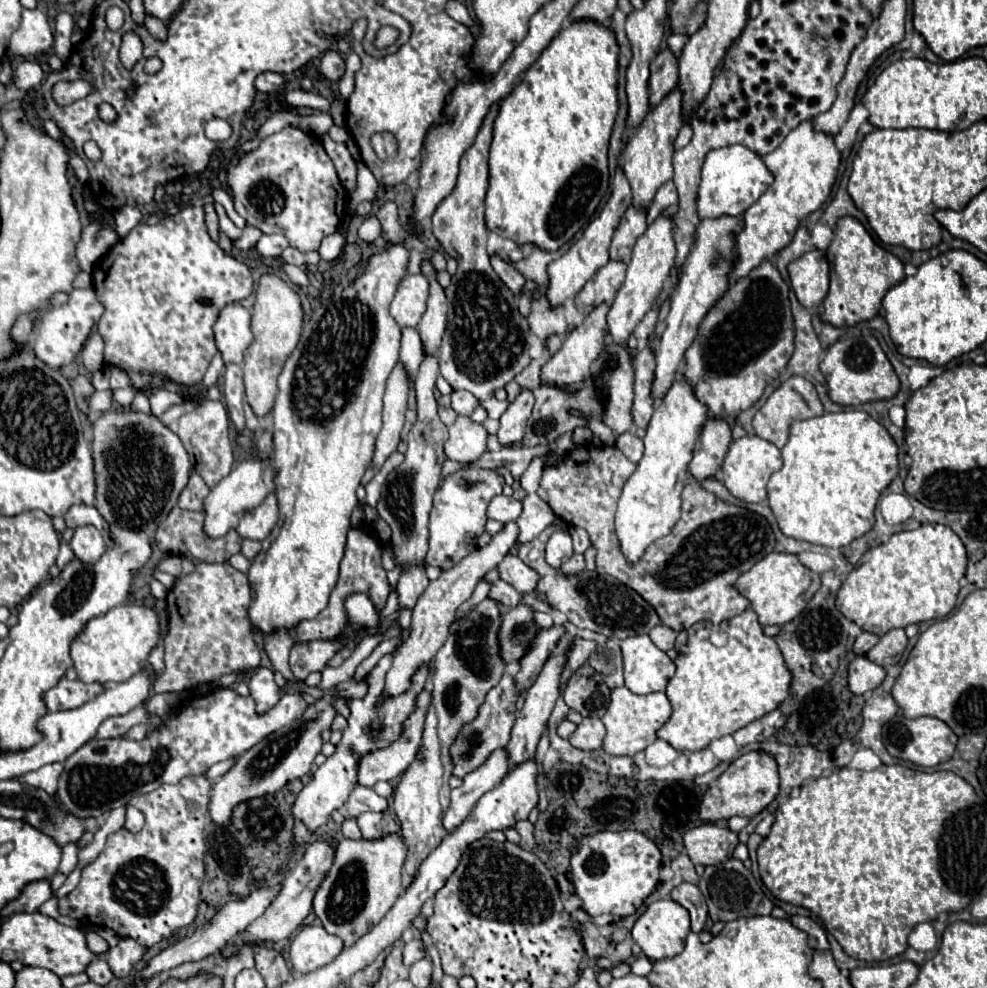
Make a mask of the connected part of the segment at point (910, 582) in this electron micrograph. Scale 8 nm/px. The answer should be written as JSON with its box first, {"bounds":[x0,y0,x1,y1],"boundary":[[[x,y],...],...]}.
{"bounds":[836,524,966,636],"boundary":[[[922,524],[916,530],[904,530],[890,536],[888,542],[870,548],[858,562],[858,566],[848,574],[846,582],[842,584],[836,608],[852,622],[856,622],[862,630],[884,636],[892,628],[906,628],[908,624],[918,624],[926,620],[944,618],[956,606],[960,580],[966,574],[966,548],[944,524]]]}

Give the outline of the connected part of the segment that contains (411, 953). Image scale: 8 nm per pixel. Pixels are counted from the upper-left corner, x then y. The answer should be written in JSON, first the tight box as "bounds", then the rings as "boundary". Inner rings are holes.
{"bounds":[404,938,426,966],"boundary":[[[414,938],[404,946],[404,964],[406,966],[412,966],[414,962],[422,960],[424,956],[426,956],[426,952],[424,952],[424,944],[420,938]]]}

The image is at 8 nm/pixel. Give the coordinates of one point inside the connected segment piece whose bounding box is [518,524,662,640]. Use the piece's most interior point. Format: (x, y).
(599, 602)

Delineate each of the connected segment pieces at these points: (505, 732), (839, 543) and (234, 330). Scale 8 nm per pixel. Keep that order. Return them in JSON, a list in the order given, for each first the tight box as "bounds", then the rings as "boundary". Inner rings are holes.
[{"bounds":[450,672,520,778],"boundary":[[[504,672],[500,684],[488,692],[484,704],[480,706],[476,720],[472,720],[472,724],[464,724],[464,728],[460,730],[460,736],[456,736],[456,740],[450,748],[450,756],[452,756],[452,764],[454,764],[454,770],[452,770],[454,776],[464,778],[468,772],[472,772],[480,764],[484,764],[484,760],[488,760],[488,756],[492,754],[494,748],[502,748],[508,744],[510,730],[512,730],[512,724],[516,720],[518,698],[520,698],[520,692],[514,684],[514,676],[510,672]]]},{"bounds":[768,410,898,548],"boundary":[[[864,410],[824,414],[818,418],[794,422],[790,440],[782,448],[782,470],[774,472],[768,482],[770,508],[780,530],[796,540],[810,544],[842,548],[874,528],[874,510],[882,490],[898,476],[898,446],[888,430]]]},{"bounds":[214,302,252,364],"boundary":[[[240,302],[226,304],[218,314],[214,334],[224,362],[240,364],[246,348],[252,344],[250,310],[246,310]]]}]

